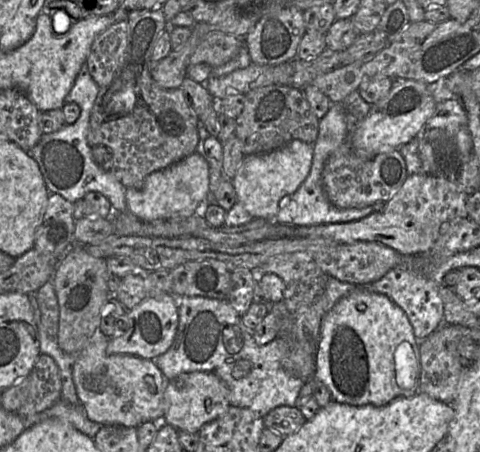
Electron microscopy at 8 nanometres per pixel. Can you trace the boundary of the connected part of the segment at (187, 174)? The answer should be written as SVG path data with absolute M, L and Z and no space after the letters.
M194 152L191 155L189 155L188 157L185 157L184 159L182 159L174 164L171 164L170 166L168 166L164 169L161 169L161 170L158 170L158 171L155 171L155 172L149 174L145 178L145 180L143 181L141 186L128 188L126 190L126 204L127 204L127 210L129 212L131 212L132 214L134 214L137 218L139 218L142 221L152 222L154 220L168 220L171 217L190 216L196 212L198 205L202 201L204 201L204 200L209 201L209 195L210 194L209 194L209 165L208 165L208 162L202 155L200 155L197 152Z

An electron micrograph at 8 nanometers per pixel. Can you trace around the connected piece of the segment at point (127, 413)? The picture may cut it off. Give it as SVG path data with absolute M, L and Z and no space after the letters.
M98 330L75 356L73 381L87 417L102 426L139 427L145 422L163 421L164 393L170 380L154 360L106 352L109 338Z

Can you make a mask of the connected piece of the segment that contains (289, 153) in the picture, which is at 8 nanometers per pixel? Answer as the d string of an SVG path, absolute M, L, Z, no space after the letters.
M292 140L264 154L245 155L232 179L237 201L253 218L272 220L281 203L294 194L308 176L313 155L313 145L300 140Z

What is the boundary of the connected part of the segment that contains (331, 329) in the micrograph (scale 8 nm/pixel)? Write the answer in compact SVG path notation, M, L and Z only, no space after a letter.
M358 288L348 296L341 298L336 302L336 304L329 310L322 318L320 327L320 340L318 342L318 349L316 355L316 371L313 380L307 381L302 389L300 390L299 396L296 401L296 408L300 408L304 403L313 396L314 387L313 381L318 381L323 383L331 392L332 400L348 404L352 406L365 406L373 405L376 407L382 407L398 397L412 397L419 392L419 380L421 373L421 358L419 350L420 341L415 337L413 327L405 314L405 312L396 305L390 298L383 294L371 292L366 288Z

